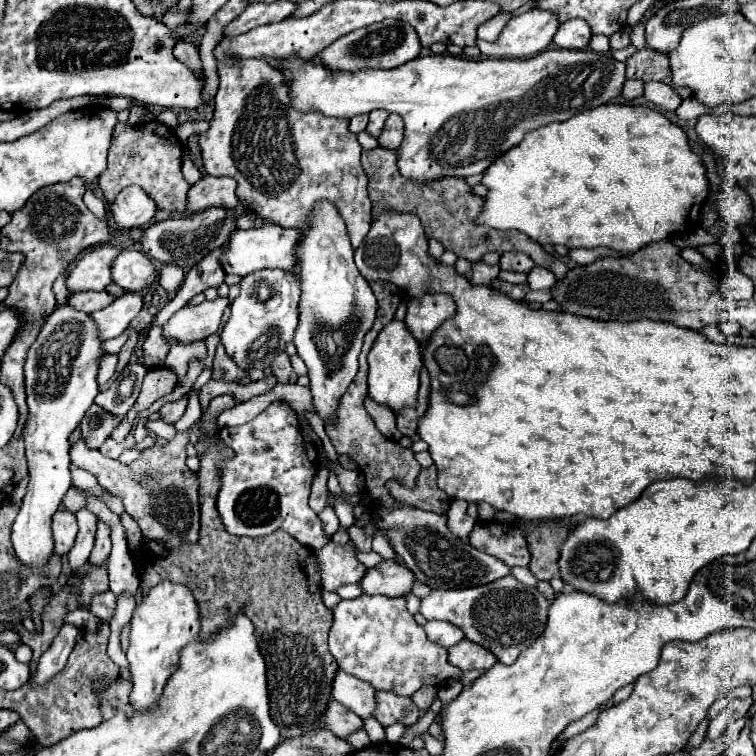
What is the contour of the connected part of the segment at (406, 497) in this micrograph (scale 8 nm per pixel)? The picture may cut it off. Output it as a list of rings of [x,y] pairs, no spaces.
[[[434,466],[420,470],[418,484],[419,486],[409,489],[390,480],[385,486],[396,501],[418,506],[423,510],[434,510],[434,512],[446,512],[450,508],[448,496],[444,496],[444,492],[440,492],[440,488],[436,486],[436,468]]]

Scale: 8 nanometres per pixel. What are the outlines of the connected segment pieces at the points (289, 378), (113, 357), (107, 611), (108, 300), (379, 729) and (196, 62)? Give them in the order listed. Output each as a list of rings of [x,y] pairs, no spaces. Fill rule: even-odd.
[[[280,352],[280,356],[276,356],[276,360],[272,362],[272,372],[280,384],[296,384],[298,380],[296,372],[290,366],[290,358],[286,352]]]
[[[106,354],[100,362],[100,372],[98,372],[98,382],[104,384],[112,378],[114,370],[116,370],[116,362],[118,362],[118,354]]]
[[[108,590],[108,592],[100,592],[92,598],[88,610],[98,616],[100,620],[110,620],[112,618],[112,612],[114,612],[114,606],[116,606],[116,596]]]
[[[88,290],[88,292],[74,292],[74,294],[70,294],[68,304],[70,304],[72,308],[76,308],[76,310],[82,310],[82,312],[92,314],[92,312],[96,312],[96,310],[100,310],[100,308],[110,306],[114,300],[116,300],[116,296],[112,296],[112,294],[106,292],[106,290],[100,290],[100,292]]]
[[[375,718],[365,719],[364,729],[373,744],[386,742],[384,727]]]
[[[183,40],[179,41],[178,46],[174,48],[174,56],[176,56],[182,64],[190,66],[192,70],[196,70],[196,72],[202,70],[202,68],[200,68],[200,54],[198,54],[196,44]]]

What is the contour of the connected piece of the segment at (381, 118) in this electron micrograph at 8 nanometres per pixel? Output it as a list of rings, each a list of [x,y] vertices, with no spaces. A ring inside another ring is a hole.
[[[376,110],[376,112],[370,112],[370,122],[366,126],[366,132],[374,138],[380,138],[380,132],[384,128],[384,122],[388,118],[390,112],[384,112],[384,110]]]

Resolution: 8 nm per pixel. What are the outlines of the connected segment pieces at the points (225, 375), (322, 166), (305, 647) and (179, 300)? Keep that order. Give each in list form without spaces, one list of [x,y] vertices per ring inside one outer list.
[[[220,344],[216,348],[216,356],[214,356],[214,364],[212,364],[212,378],[214,380],[226,380],[226,382],[240,382],[242,378],[248,378],[248,380],[260,380],[264,378],[264,372],[262,370],[248,370],[244,372],[224,350],[224,346]]]
[[[226,58],[218,64],[220,88],[216,94],[216,110],[210,120],[210,130],[200,134],[204,172],[212,176],[232,176],[238,182],[236,194],[254,206],[256,214],[288,228],[306,228],[314,204],[328,200],[340,212],[352,248],[358,248],[370,230],[372,204],[368,198],[368,178],[360,164],[362,146],[356,134],[348,130],[346,118],[328,118],[318,112],[300,114],[290,106],[284,78],[258,58]]]
[[[200,430],[200,438],[210,438],[208,450],[200,456],[200,470],[198,470],[198,482],[200,482],[200,490],[198,490],[198,492],[200,492],[200,514],[202,514],[202,518],[200,518],[200,522],[202,522],[202,528],[200,528],[200,540],[198,540],[198,544],[188,544],[188,548],[180,548],[180,550],[176,550],[176,552],[168,552],[166,558],[158,558],[158,560],[156,560],[156,558],[150,558],[150,556],[142,558],[144,582],[142,582],[140,586],[142,586],[142,592],[148,592],[150,586],[154,586],[156,582],[160,582],[160,580],[164,580],[164,578],[174,580],[174,582],[188,584],[188,586],[192,588],[192,592],[194,592],[194,598],[196,598],[198,606],[200,606],[200,624],[202,624],[200,636],[202,636],[204,642],[212,640],[212,636],[216,636],[218,630],[228,628],[228,624],[232,624],[232,618],[234,618],[234,616],[238,616],[238,614],[248,616],[248,618],[254,622],[254,628],[256,628],[256,640],[258,640],[260,652],[262,652],[262,656],[264,656],[264,660],[266,660],[268,694],[270,694],[270,716],[272,716],[272,720],[276,722],[276,726],[280,728],[280,736],[282,736],[284,740],[288,740],[288,738],[300,738],[300,736],[304,736],[304,734],[308,732],[308,728],[320,730],[320,718],[324,716],[324,712],[326,712],[326,708],[328,708],[328,698],[332,696],[332,682],[334,682],[334,676],[336,676],[336,672],[338,672],[338,662],[336,662],[336,658],[334,658],[334,656],[330,654],[330,650],[328,650],[328,630],[330,630],[330,624],[332,624],[332,612],[322,604],[322,596],[320,596],[320,594],[322,594],[322,584],[320,584],[320,568],[318,568],[318,560],[316,560],[314,550],[310,550],[310,548],[306,548],[306,546],[302,546],[302,544],[296,544],[296,540],[292,540],[292,536],[288,536],[288,534],[284,534],[284,532],[276,532],[276,534],[266,536],[266,538],[244,538],[244,536],[228,534],[228,532],[224,530],[222,518],[220,518],[220,514],[218,514],[218,510],[216,510],[216,496],[218,496],[218,492],[220,492],[220,486],[222,486],[222,484],[220,484],[220,480],[222,480],[220,462],[232,458],[234,454],[232,454],[232,450],[230,450],[228,446],[222,444],[222,440],[220,440],[218,434]]]
[[[222,246],[222,248],[214,250],[214,252],[210,252],[200,264],[196,264],[196,266],[186,274],[186,278],[184,278],[180,290],[176,292],[174,300],[170,300],[170,302],[156,314],[156,318],[154,318],[152,324],[160,324],[160,326],[166,324],[166,322],[174,316],[174,312],[178,312],[192,296],[204,292],[204,290],[210,288],[210,286],[216,286],[216,288],[218,288],[218,286],[224,282],[224,268],[222,268],[222,264],[220,264],[220,256],[224,254],[224,250],[226,250],[226,248]]]

